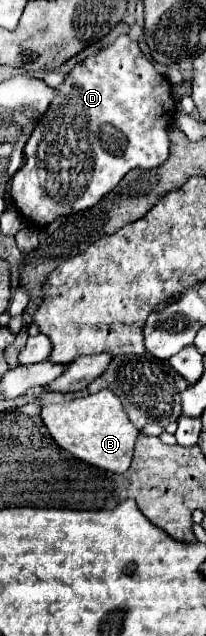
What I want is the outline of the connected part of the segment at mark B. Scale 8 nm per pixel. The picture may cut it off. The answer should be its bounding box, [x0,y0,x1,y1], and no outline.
[41,389,139,473]

